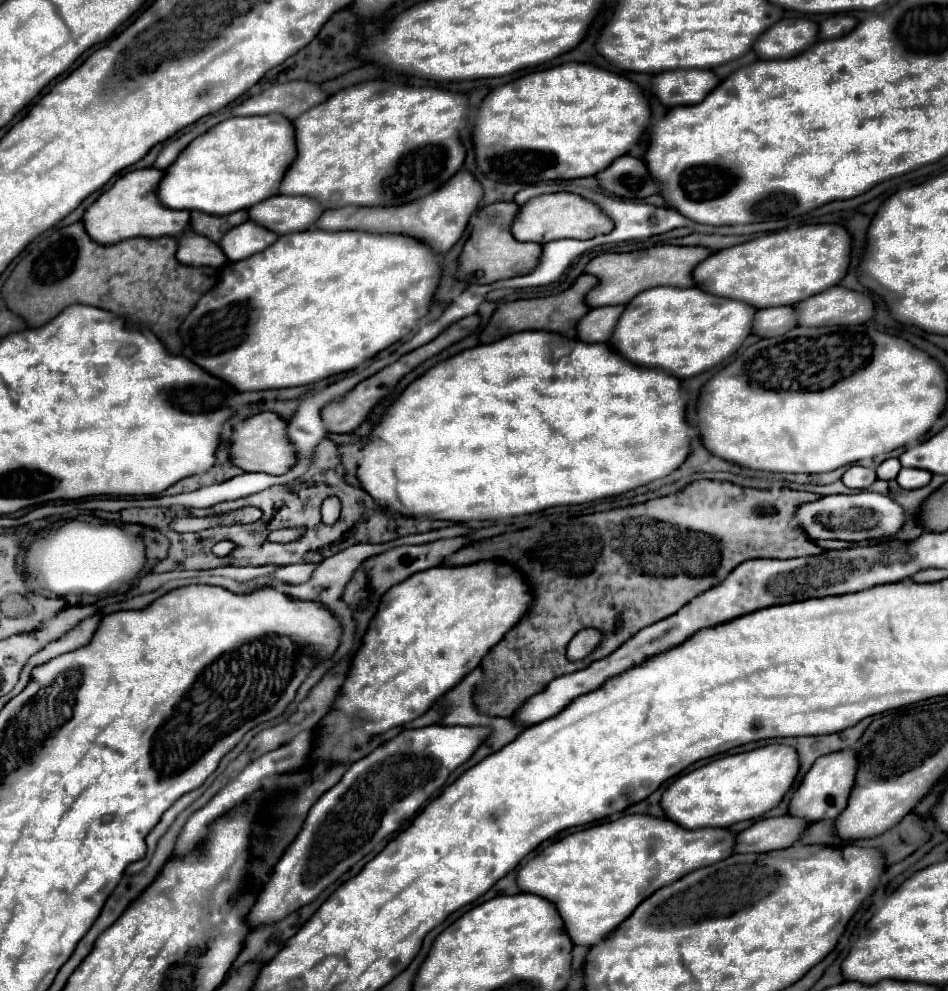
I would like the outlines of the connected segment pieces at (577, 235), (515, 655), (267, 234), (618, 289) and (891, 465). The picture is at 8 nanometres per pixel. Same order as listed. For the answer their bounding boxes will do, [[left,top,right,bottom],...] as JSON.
[[512,193,612,243],[446,481,824,717],[220,221,278,261],[586,245,712,307],[876,459,902,481]]

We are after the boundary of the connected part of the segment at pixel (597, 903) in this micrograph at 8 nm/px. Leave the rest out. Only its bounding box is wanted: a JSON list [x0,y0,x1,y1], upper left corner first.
[516,815,732,945]

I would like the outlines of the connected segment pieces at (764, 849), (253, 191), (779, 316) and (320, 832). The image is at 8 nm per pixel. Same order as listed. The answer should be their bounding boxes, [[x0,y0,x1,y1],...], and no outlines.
[[734,815,806,853],[156,115,296,215],[752,307,796,337],[248,725,492,931]]

